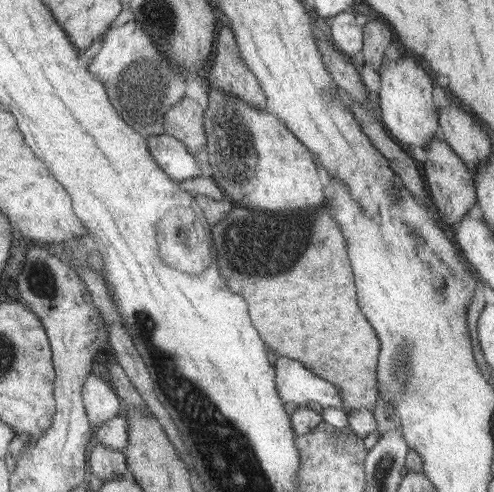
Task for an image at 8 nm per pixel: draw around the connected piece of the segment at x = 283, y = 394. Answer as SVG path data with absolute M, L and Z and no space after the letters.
M277 358L277 396L297 408L317 402L321 408L343 408L339 390L319 376L313 376L299 362Z

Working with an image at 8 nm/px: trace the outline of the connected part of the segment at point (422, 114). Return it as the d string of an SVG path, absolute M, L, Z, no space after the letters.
M383 56L381 66L377 70L381 78L379 80L381 90L377 96L381 112L377 114L377 118L383 122L391 140L397 140L399 146L403 146L407 152L411 152L413 148L425 150L433 134L439 134L439 128L441 128L437 126L437 112L431 100L431 78L413 60L415 58L411 56L403 56L403 58L397 58L395 62L389 62Z

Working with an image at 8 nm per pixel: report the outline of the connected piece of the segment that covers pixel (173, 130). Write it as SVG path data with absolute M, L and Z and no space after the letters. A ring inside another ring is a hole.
M185 96L167 112L165 136L185 142L189 146L189 152L195 156L207 152L209 138L205 128L205 114L205 104L191 96Z

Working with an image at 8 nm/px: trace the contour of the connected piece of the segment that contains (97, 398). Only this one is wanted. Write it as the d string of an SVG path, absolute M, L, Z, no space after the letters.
M89 376L85 384L85 406L89 412L91 426L99 430L103 424L115 420L121 410L121 396L113 390L115 386L101 380L99 376Z

